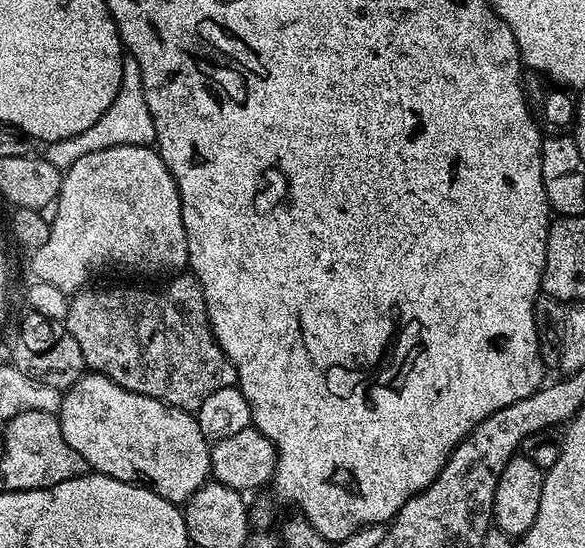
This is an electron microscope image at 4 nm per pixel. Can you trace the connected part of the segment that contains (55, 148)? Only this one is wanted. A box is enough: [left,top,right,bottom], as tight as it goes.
[43,56,156,171]

